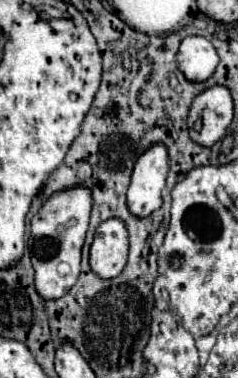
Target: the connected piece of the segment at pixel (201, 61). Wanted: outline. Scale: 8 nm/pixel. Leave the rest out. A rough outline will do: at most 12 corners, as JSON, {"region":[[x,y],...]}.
{"region":[[186,37],[176,61],[188,81],[206,81],[218,65],[208,39]]}

